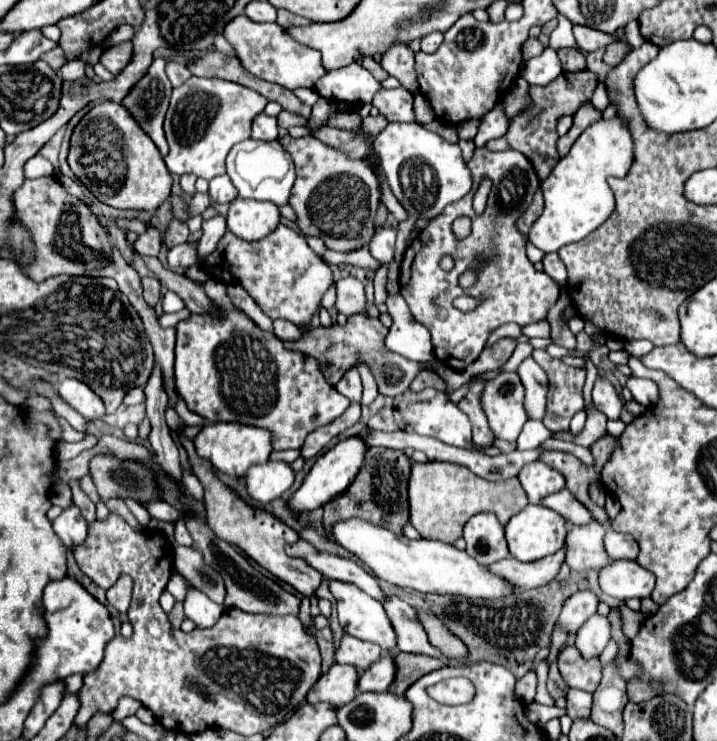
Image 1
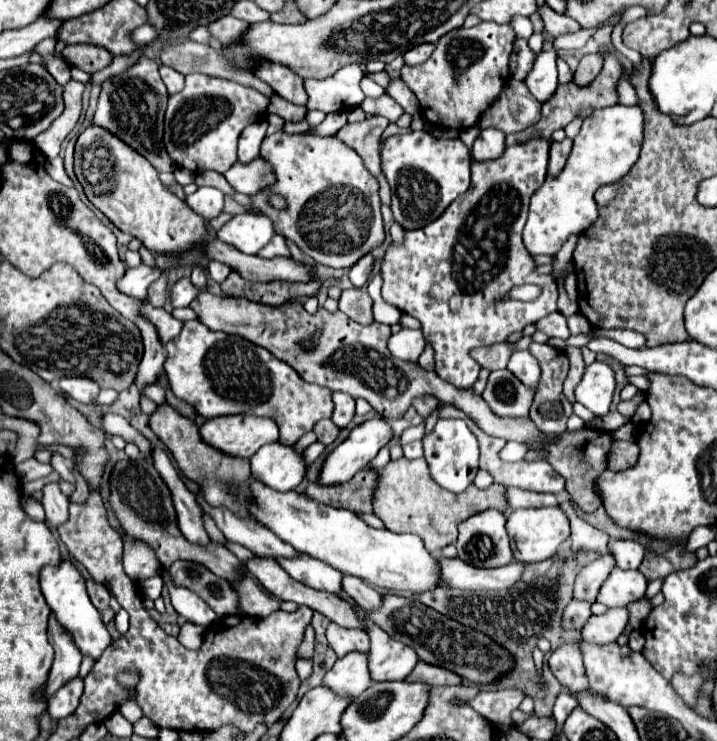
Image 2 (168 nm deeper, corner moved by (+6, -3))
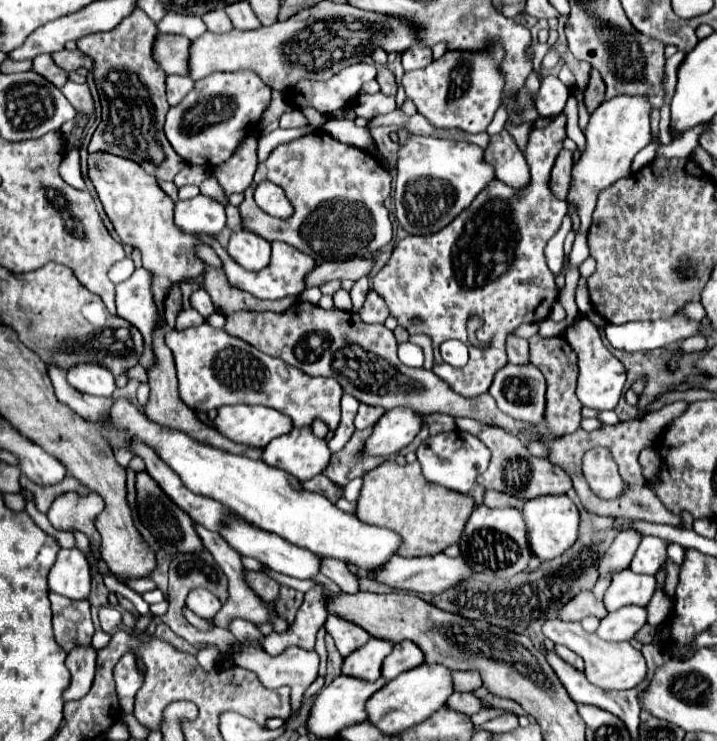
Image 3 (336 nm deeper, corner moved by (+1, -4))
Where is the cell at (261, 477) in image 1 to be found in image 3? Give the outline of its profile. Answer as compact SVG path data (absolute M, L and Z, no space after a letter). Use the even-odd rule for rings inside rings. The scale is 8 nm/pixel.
M292 427L290 433L266 445L262 459L294 475L298 481L306 481L324 471L330 455L326 439L318 439L312 427Z

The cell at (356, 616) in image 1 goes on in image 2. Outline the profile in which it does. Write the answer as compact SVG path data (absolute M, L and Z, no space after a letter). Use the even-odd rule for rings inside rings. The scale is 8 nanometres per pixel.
M303 554L297 558L277 558L277 562L289 572L289 576L311 588L331 592L335 596L343 592L343 572L331 568L323 560L315 560L313 556Z

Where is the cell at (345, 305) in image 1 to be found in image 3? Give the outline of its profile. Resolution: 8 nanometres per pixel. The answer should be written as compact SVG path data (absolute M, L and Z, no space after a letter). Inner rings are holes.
M370 289L368 297L366 297L366 303L360 311L360 319L364 323L384 323L388 315L390 315L390 311L388 311L384 299L374 289Z

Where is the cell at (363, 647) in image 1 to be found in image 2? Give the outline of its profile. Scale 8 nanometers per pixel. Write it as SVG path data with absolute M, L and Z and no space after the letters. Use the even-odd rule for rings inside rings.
M331 622L327 628L327 640L337 658L343 658L349 652L369 652L369 636L363 630L349 630Z

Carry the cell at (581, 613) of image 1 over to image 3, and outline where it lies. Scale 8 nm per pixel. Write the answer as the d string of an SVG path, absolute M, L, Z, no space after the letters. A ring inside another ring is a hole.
M626 529L626 531L618 533L612 547L606 551L606 555L600 561L600 575L626 569L634 557L636 545L640 545L640 537L642 535L634 529Z

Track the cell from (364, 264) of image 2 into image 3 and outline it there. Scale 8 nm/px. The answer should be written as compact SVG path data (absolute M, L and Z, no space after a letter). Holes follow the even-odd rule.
M368 277L358 279L358 281L354 283L354 287L352 287L352 291L350 291L350 297L352 297L352 311L354 311L354 313L360 311L360 307L362 307L362 303L364 303L364 297L366 297L368 289L370 289Z

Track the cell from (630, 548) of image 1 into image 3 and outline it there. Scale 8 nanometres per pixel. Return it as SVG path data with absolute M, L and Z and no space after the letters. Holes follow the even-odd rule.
M644 537L632 563L630 569L634 573L644 573L644 575L656 575L666 561L666 541L658 537Z

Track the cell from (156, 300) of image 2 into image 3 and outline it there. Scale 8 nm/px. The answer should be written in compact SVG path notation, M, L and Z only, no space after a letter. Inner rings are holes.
M172 287L170 295L166 297L166 303L164 303L164 321L166 321L166 327L168 329L174 329L176 315L180 313L180 309L182 309L182 293L180 293L180 287Z

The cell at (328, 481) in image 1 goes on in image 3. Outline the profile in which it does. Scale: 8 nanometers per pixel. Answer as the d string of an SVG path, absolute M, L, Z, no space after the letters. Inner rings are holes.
M396 407L386 411L382 419L374 425L370 439L366 441L368 455L398 455L406 449L424 425L424 415L414 413L412 409Z

